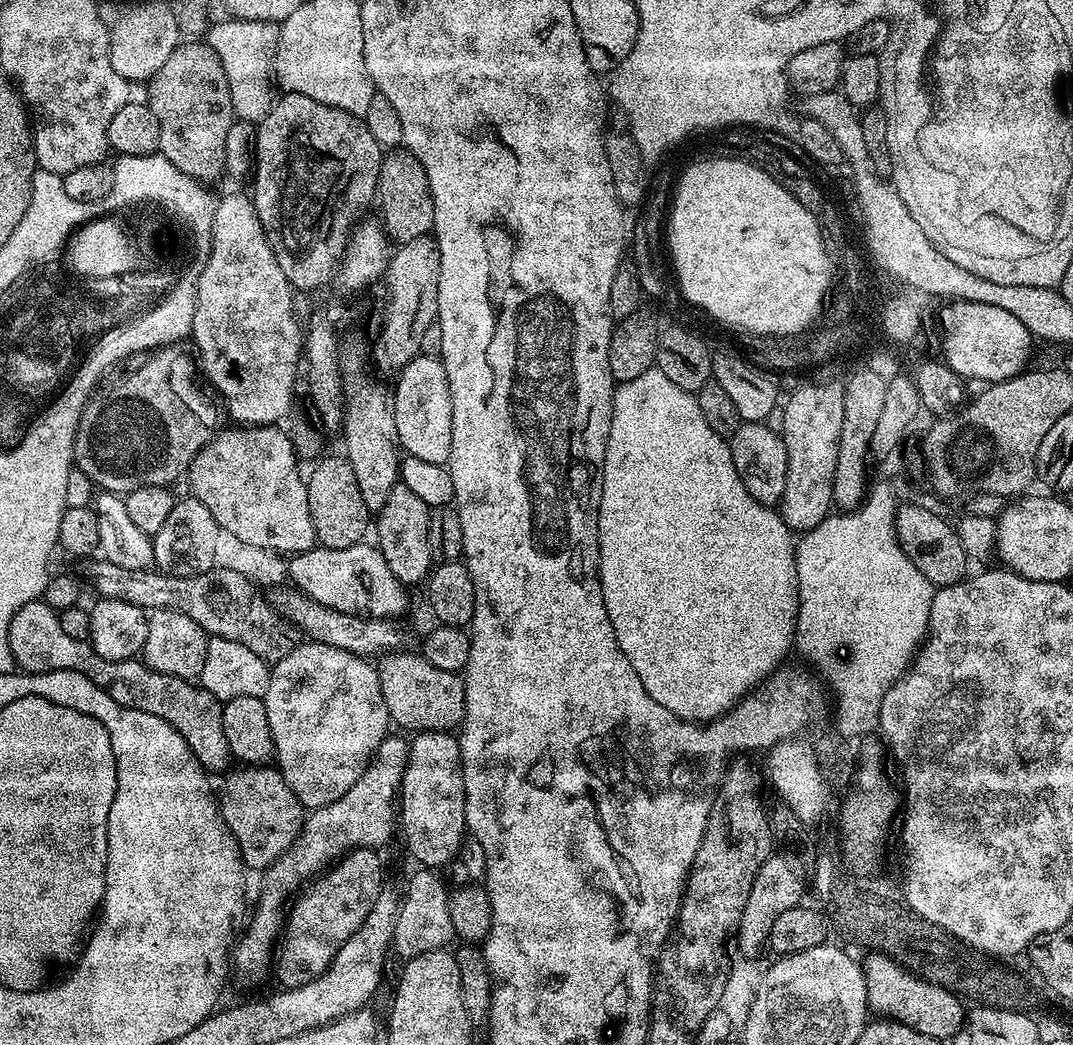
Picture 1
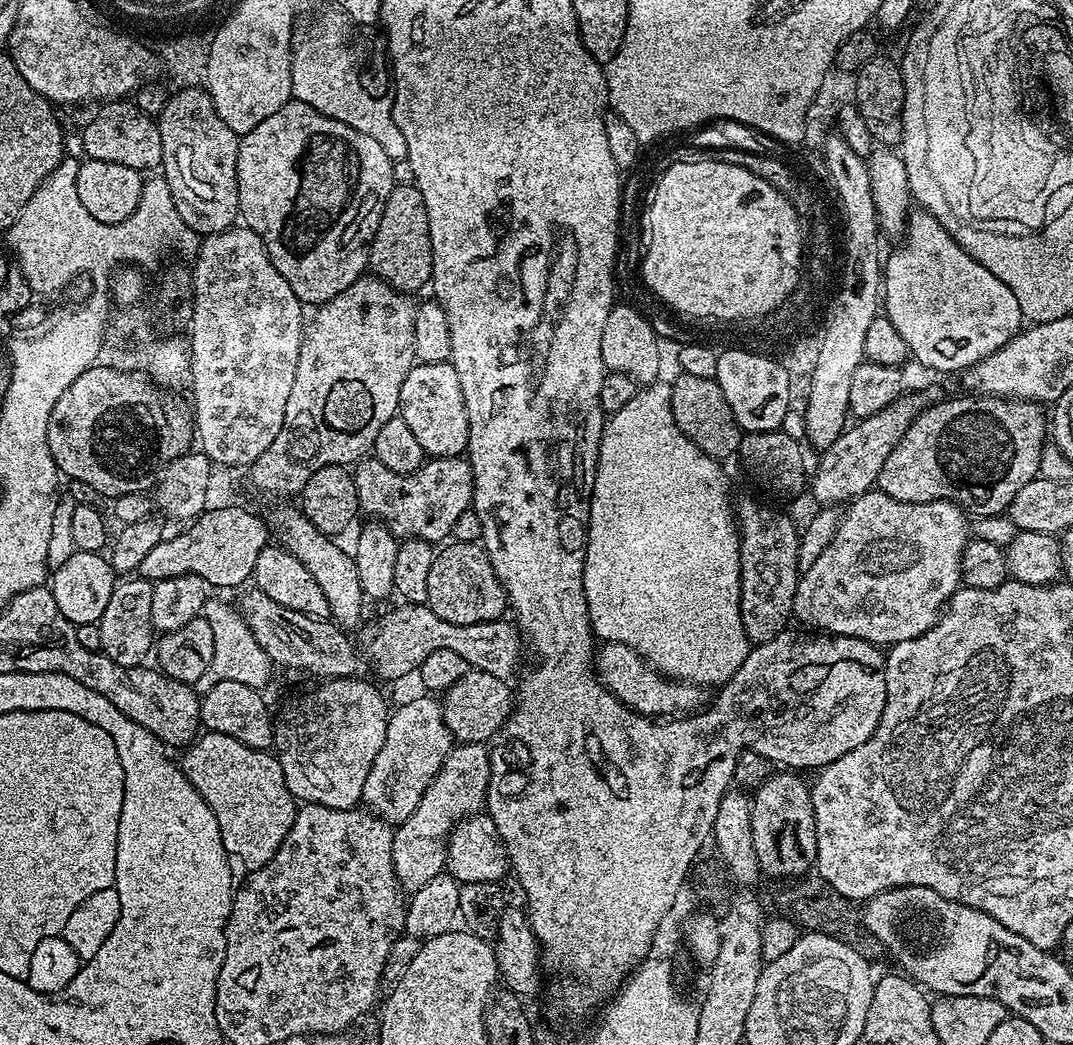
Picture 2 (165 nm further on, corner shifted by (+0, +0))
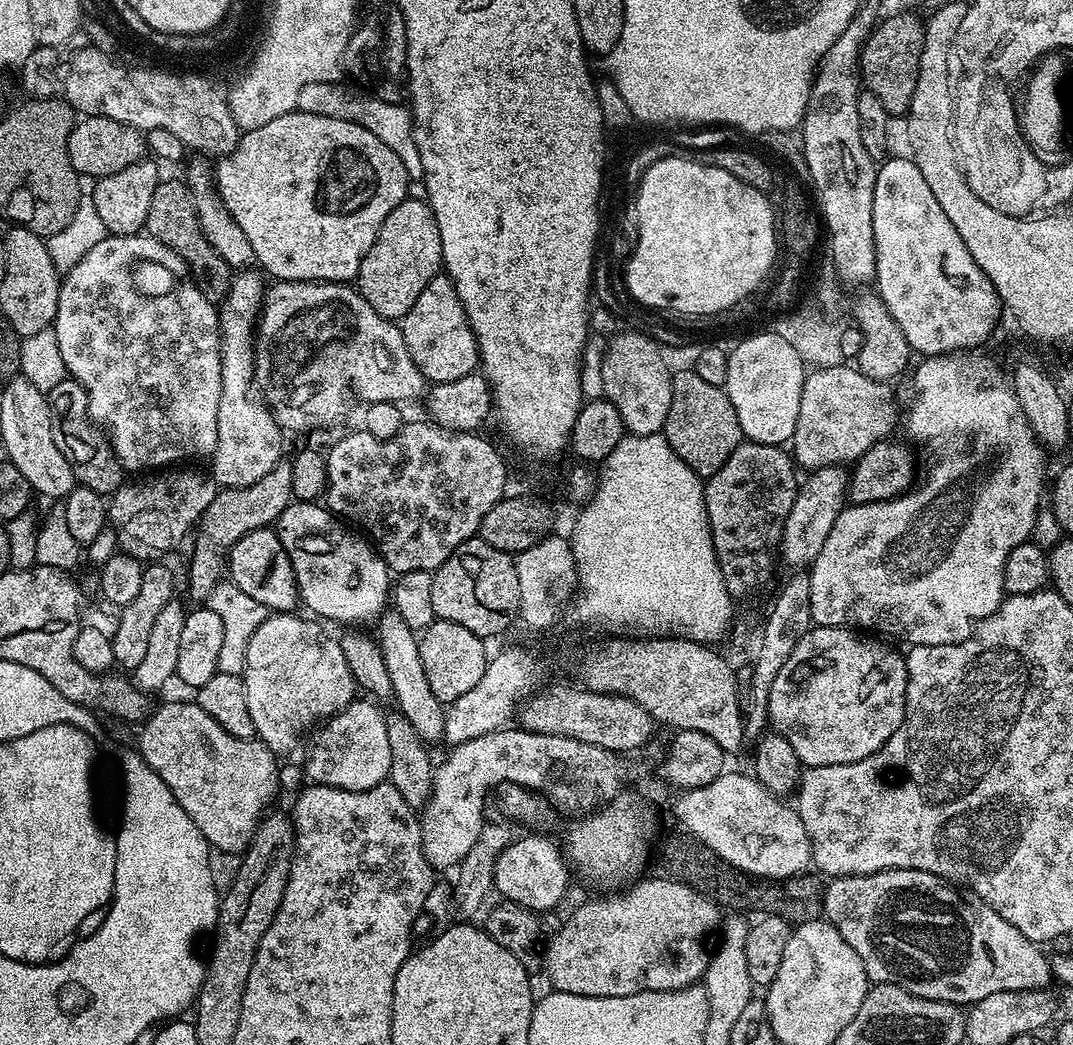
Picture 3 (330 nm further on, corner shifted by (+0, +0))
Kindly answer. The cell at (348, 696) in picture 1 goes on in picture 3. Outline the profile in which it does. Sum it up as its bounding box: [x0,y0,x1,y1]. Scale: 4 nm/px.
[304,699,388,792]

